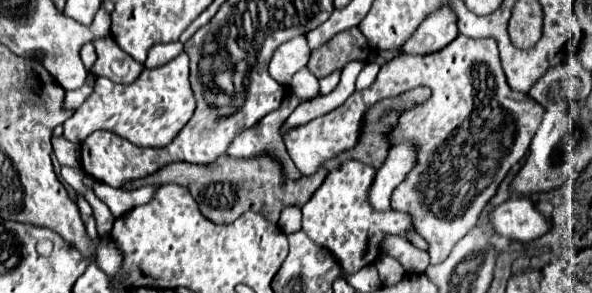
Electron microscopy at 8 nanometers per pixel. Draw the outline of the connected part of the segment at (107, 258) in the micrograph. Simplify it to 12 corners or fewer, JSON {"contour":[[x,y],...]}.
{"contour":[[111,239],[97,249],[97,263],[107,275],[119,271],[121,255]]}

